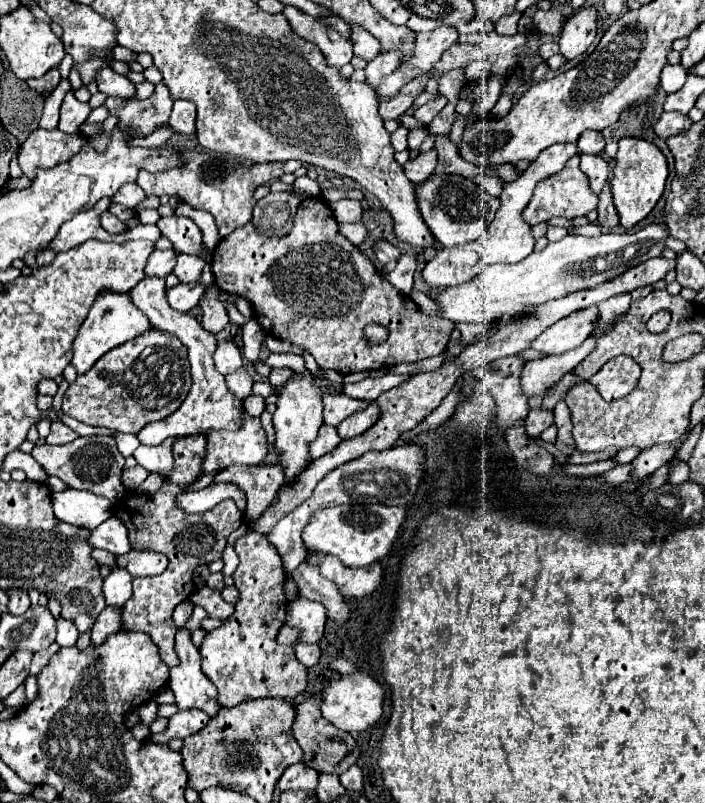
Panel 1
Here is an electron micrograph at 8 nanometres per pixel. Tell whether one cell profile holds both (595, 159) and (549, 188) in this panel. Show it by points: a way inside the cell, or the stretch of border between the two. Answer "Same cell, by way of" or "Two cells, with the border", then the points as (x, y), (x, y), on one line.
Two cells, with the border (578, 155), (581, 170), (584, 172), (584, 175), (586, 175), (586, 177), (589, 177), (590, 187), (593, 189), (593, 192), (596, 192), (598, 195)

